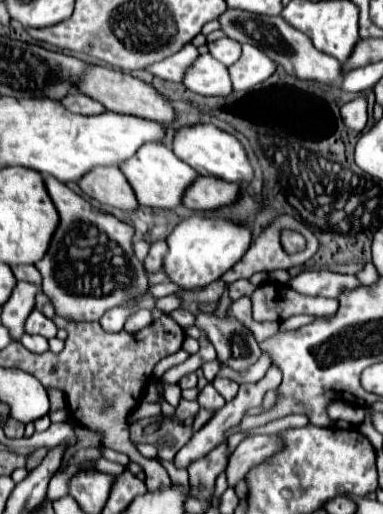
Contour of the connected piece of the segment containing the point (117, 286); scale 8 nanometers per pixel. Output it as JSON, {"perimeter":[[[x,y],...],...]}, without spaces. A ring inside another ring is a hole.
{"perimeter":[[[45,176],[45,184],[61,222],[47,254],[35,266],[43,276],[43,292],[55,306],[55,314],[75,322],[93,322],[115,306],[141,300],[151,284],[143,262],[133,252],[135,230],[113,214],[95,210],[57,178]]]}

